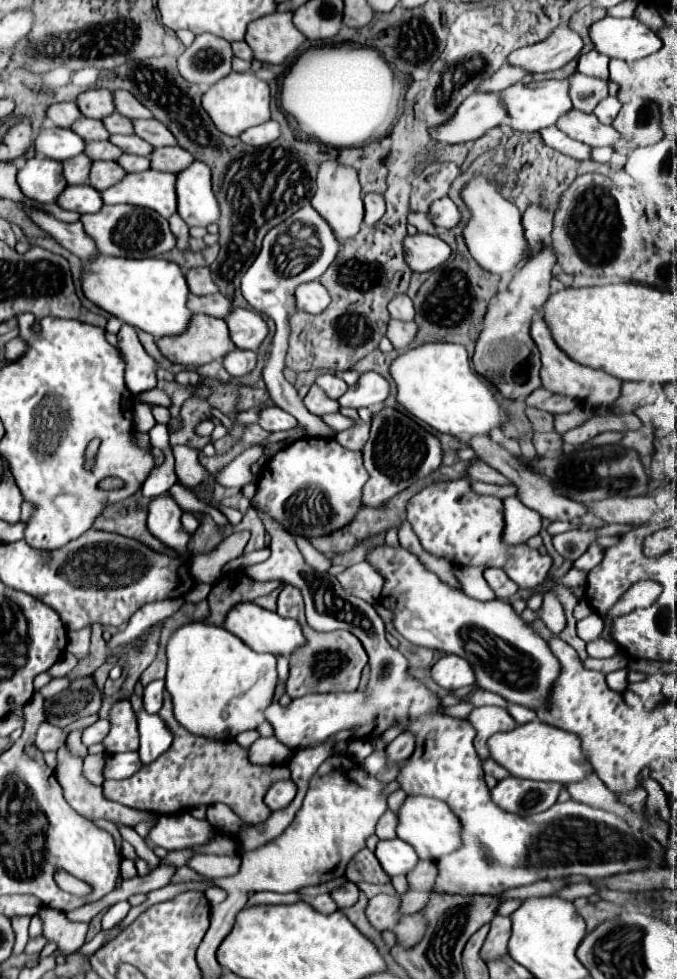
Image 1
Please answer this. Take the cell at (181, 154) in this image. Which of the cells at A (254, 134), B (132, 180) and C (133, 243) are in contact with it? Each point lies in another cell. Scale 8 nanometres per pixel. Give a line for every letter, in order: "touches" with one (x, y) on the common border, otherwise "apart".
A: apart
B: touches (162, 171)
C: apart

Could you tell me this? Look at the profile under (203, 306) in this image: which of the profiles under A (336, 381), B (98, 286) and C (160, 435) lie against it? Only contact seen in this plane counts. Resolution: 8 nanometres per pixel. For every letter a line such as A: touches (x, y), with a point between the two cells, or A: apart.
A: apart
B: touches (187, 305)
C: apart

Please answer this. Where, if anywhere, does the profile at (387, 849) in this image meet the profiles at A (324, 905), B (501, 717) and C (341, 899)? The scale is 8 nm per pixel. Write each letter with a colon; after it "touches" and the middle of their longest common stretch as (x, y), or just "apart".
A: apart
B: apart
C: apart

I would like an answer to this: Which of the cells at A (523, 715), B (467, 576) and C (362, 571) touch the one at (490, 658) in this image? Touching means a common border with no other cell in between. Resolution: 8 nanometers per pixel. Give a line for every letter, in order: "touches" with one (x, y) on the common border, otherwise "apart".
A: touches (524, 706)
B: touches (476, 598)
C: touches (376, 573)

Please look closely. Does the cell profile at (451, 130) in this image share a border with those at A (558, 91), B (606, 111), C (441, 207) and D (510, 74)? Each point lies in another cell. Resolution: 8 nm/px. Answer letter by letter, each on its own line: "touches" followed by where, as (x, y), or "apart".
A: touches (503, 106)
B: apart
C: apart
D: touches (486, 92)

